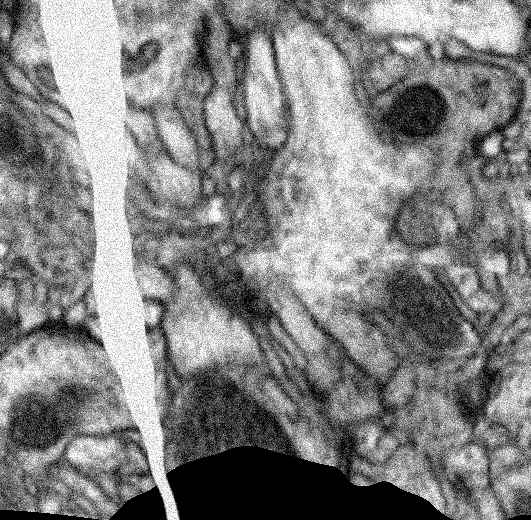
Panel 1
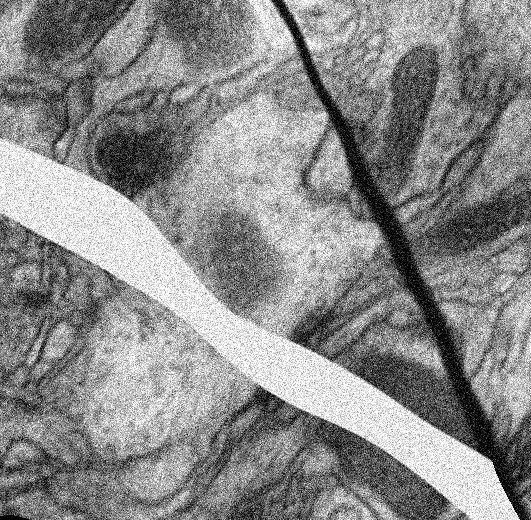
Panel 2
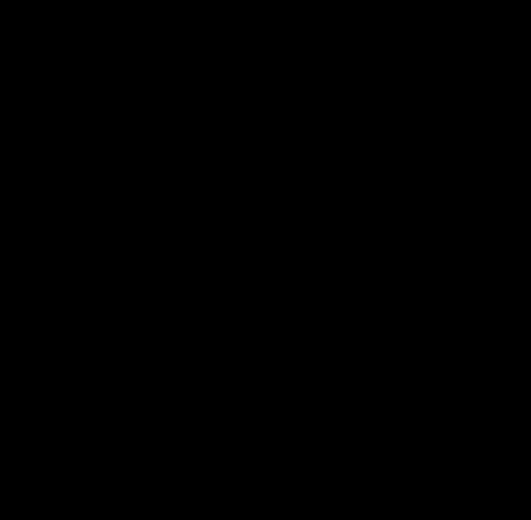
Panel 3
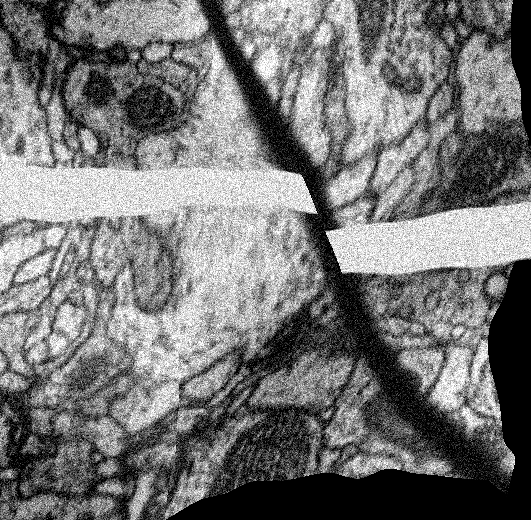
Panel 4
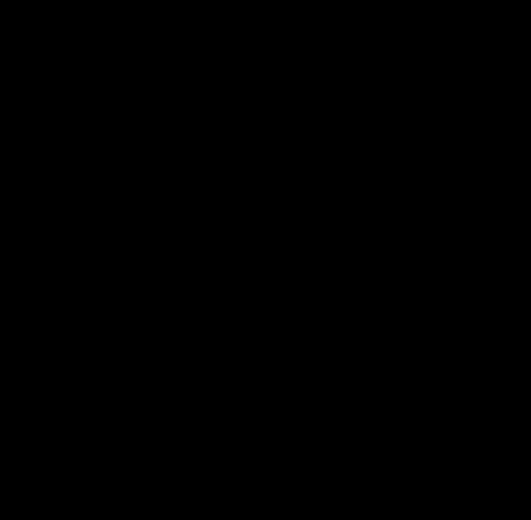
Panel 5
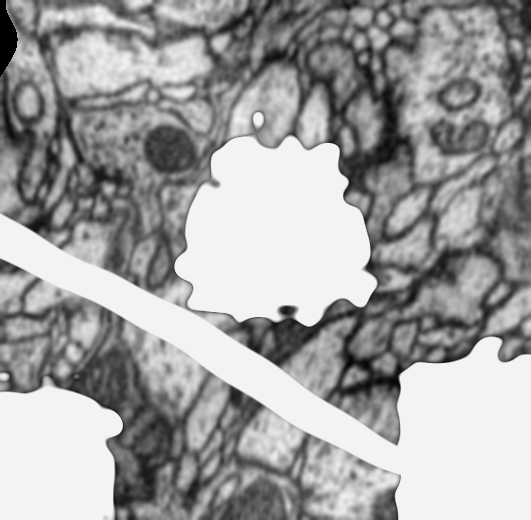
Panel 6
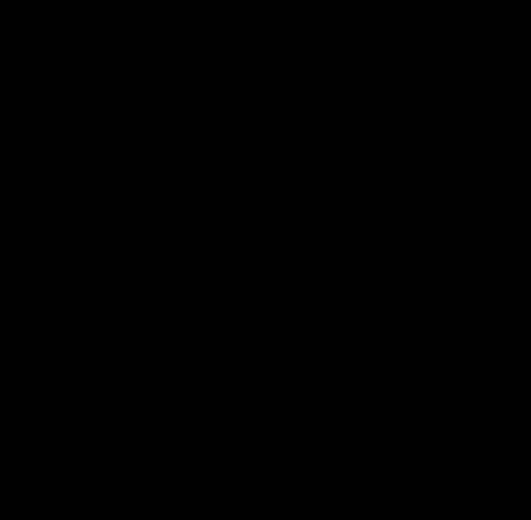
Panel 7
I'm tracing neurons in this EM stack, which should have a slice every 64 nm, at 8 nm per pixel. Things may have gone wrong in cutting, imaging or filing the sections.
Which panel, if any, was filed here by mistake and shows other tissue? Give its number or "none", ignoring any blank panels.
none

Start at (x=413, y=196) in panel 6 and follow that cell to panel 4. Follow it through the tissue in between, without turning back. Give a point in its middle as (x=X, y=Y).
(x=348, y=186)

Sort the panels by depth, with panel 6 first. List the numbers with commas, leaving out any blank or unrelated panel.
6, 1, 4, 2

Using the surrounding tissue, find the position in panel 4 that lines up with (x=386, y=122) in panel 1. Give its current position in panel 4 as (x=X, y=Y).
(x=179, y=114)

